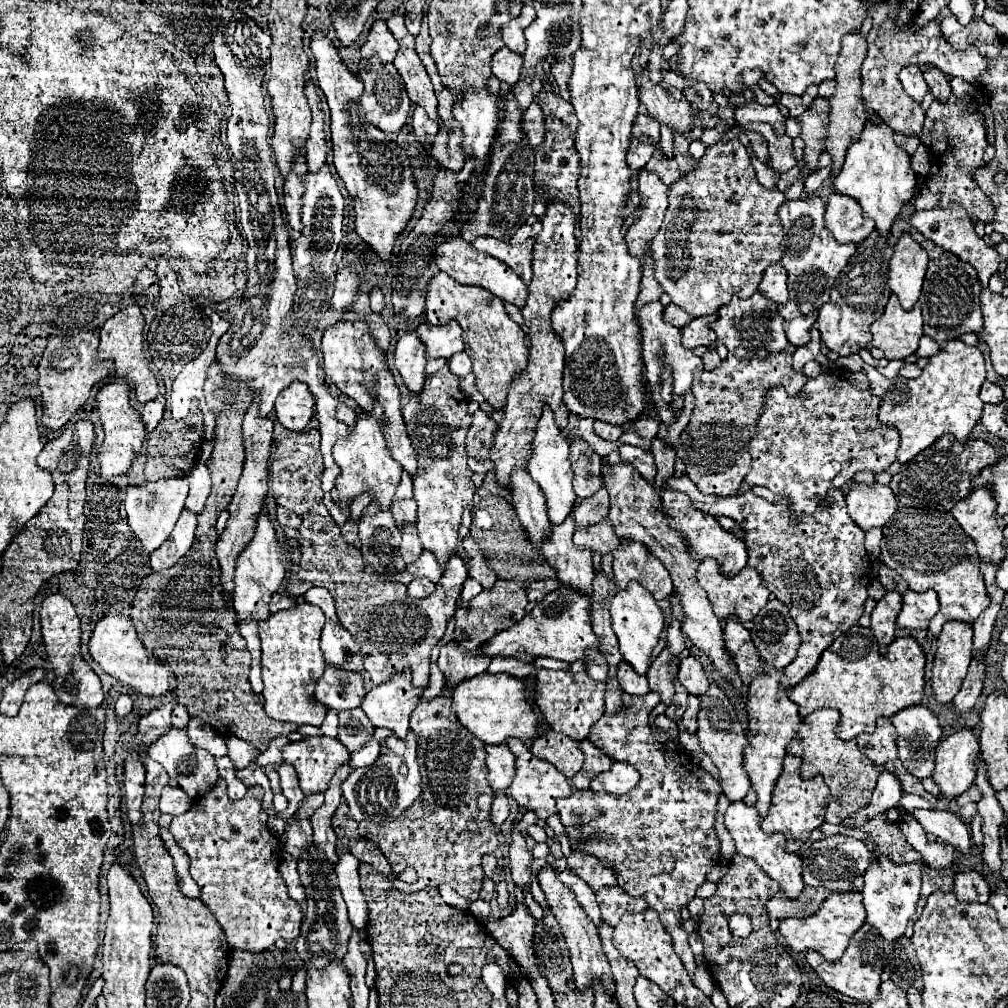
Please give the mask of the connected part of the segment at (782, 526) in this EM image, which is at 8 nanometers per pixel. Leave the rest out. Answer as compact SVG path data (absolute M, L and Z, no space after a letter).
M670 476L662 488L684 492L698 510L712 516L728 516L744 528L744 542L750 552L748 566L754 568L762 584L788 606L798 626L798 656L784 668L782 686L790 690L794 684L800 684L814 672L822 652L850 626L858 624L864 612L870 556L864 550L864 532L846 512L844 490L830 490L814 514L794 516L788 500L784 504L770 504L754 492L742 492L732 498L706 496L698 492L688 476Z

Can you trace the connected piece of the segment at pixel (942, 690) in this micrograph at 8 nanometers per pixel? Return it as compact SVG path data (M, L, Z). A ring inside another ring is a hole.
M960 620L944 624L932 668L932 688L938 702L952 702L972 660L972 626Z

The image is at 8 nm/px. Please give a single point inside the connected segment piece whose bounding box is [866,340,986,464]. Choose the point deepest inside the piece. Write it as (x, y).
(944, 400)

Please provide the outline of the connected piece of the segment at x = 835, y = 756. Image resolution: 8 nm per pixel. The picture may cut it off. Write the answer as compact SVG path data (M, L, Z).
M820 708L818 712L808 714L796 736L788 744L788 754L796 754L802 758L800 764L800 776L802 778L812 778L816 774L824 776L824 782L830 788L830 804L826 810L826 822L838 824L846 820L850 814L862 810L864 806L870 804L872 790L876 788L878 780L878 770L876 766L860 752L856 742L846 742L836 736L836 726L840 720L840 712L832 708Z

